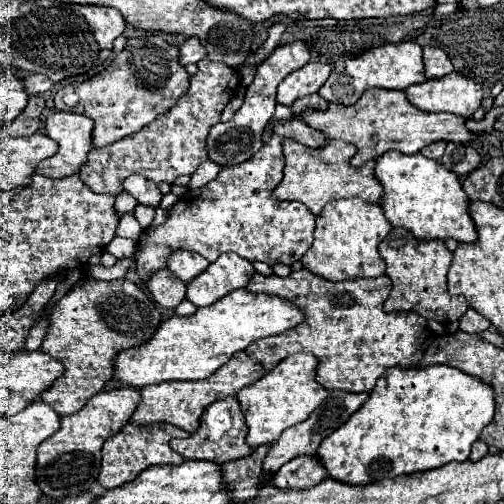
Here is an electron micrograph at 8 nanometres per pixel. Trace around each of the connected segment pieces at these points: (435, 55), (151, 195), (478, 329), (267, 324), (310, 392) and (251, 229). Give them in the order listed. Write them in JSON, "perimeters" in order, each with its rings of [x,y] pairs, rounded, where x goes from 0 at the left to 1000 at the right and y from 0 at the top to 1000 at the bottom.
{"perimeters":[[[[843,91],[839,95],[839,123],[843,123],[843,151],[847,155],[879,155],[883,147],[899,143],[899,127],[875,95]]],[[[268,345],[268,349],[252,353],[248,381],[256,381],[260,389],[268,389],[276,405],[288,405],[288,409],[300,409],[300,413],[312,413],[315,393],[323,389],[315,381],[312,365],[300,361],[300,357],[292,357],[292,353],[284,353],[280,345]]],[[[927,615],[919,623],[919,631],[911,635],[911,651],[927,663],[954,663],[974,647],[974,639],[966,639],[962,631],[954,631],[954,623],[942,623],[942,615]]],[[[466,575],[411,611],[391,611],[379,627],[343,627],[319,639],[300,679],[268,694],[244,694],[228,714],[228,754],[272,770],[335,754],[407,754],[450,722],[462,702],[482,698],[506,675],[577,655],[593,647],[601,631],[605,619],[565,591]]],[[[577,702],[538,738],[530,738],[514,758],[486,766],[470,782],[470,794],[478,798],[478,813],[494,845],[490,881],[498,889],[510,889],[518,881],[542,881],[562,853],[609,833],[613,821],[653,786],[653,778],[625,754],[629,722],[633,714],[621,702]]],[[[542,234],[538,274],[530,286],[522,286],[514,306],[474,329],[442,333],[411,369],[371,377],[335,417],[327,444],[296,452],[280,464],[268,496],[268,532],[276,556],[292,560],[300,544],[331,532],[331,512],[355,492],[391,500],[415,520],[427,520],[446,500],[466,500],[498,520],[526,520],[534,528],[577,528],[585,516],[597,516],[597,508],[621,484],[625,429],[597,401],[554,397],[542,389],[542,377],[562,353],[562,282],[569,274],[613,294],[637,294],[653,282],[637,258],[617,254],[597,234]]]]}

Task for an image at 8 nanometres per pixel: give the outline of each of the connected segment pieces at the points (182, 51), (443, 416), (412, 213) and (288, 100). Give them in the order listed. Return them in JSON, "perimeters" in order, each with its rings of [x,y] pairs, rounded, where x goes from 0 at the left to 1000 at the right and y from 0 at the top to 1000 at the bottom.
{"perimeters":[[[[371,75],[359,95],[355,95],[355,123],[363,131],[371,127],[391,127],[395,119],[403,119],[411,111],[411,103],[403,99],[399,83],[391,83],[391,75]]],[[[784,726],[748,754],[728,798],[673,853],[665,853],[665,861],[653,861],[641,873],[629,909],[661,952],[700,964],[724,964],[752,956],[756,948],[788,948],[796,940],[859,933],[899,913],[919,917],[931,909],[935,881],[950,873],[954,853],[978,829],[978,794],[982,782],[974,766],[931,742],[919,742],[915,734],[899,734],[895,726],[855,726],[847,734],[792,734]]],[[[784,298],[760,306],[760,313],[744,321],[744,349],[764,373],[756,413],[780,448],[800,448],[835,476],[899,472],[927,484],[946,476],[946,456],[931,429],[931,389],[903,341],[887,337],[867,317],[843,313],[839,306],[808,310]]],[[[613,123],[601,135],[577,143],[562,167],[554,167],[550,175],[550,202],[577,210],[589,194],[625,187],[645,159],[657,147],[657,131],[653,127],[637,127],[637,123]]]]}

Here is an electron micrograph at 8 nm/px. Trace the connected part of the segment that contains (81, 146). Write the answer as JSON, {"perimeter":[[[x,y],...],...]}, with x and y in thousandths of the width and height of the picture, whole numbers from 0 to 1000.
{"perimeter":[[[105,222],[89,242],[89,262],[97,274],[117,282],[117,302],[109,313],[81,321],[69,341],[97,353],[157,345],[161,329],[173,321],[177,298],[185,294],[185,238],[145,222]]]}

